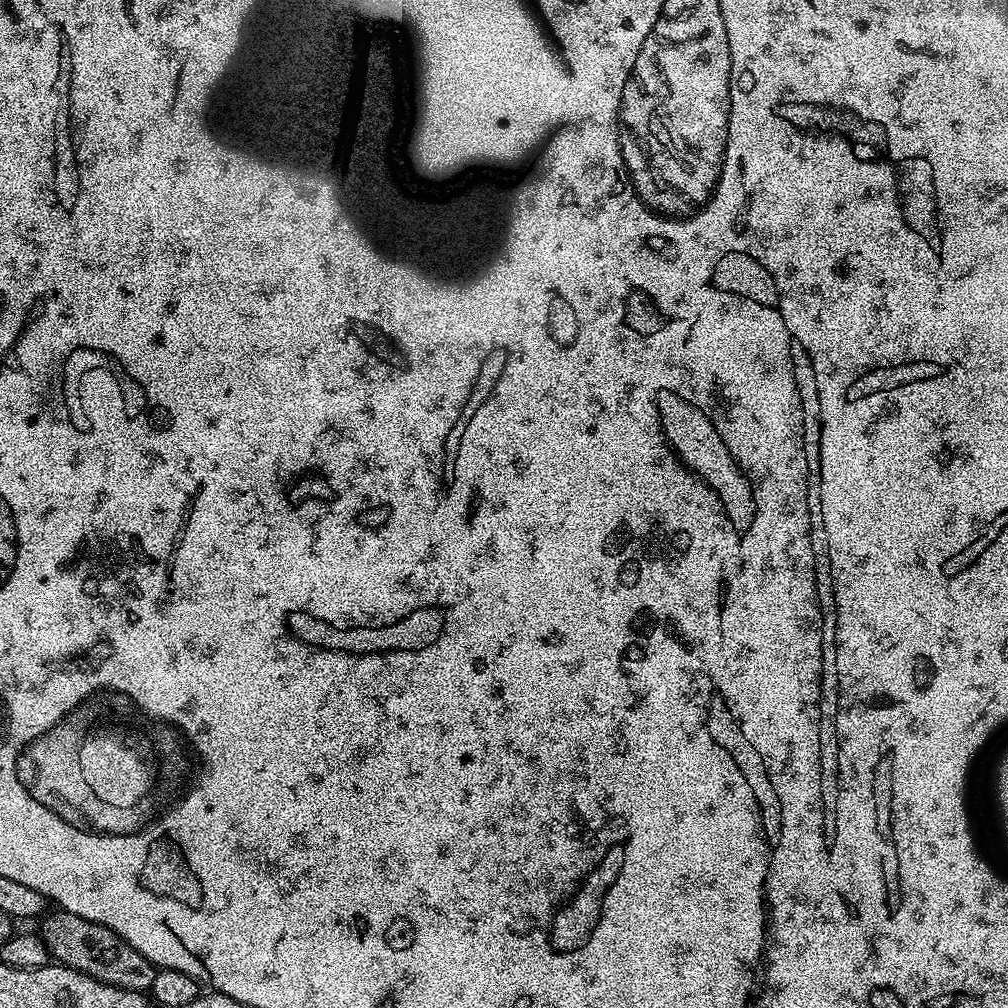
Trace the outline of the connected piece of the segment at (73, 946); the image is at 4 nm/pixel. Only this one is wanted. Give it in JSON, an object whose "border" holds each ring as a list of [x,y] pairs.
{"border":[[[63,910],[49,911],[39,924],[38,935],[47,946],[49,957],[55,963],[85,972],[90,978],[115,988],[143,993],[151,989],[154,974],[158,970],[156,965],[142,954],[138,954],[138,950],[134,950],[134,946],[130,946],[118,934],[114,934],[114,930],[98,922],[83,920],[78,918],[78,914],[70,914]]]}

